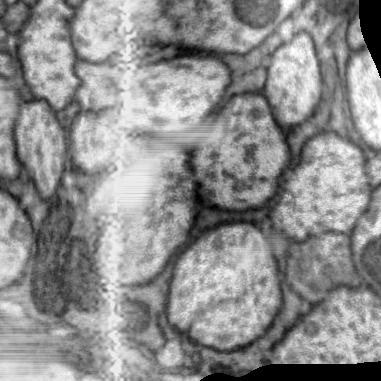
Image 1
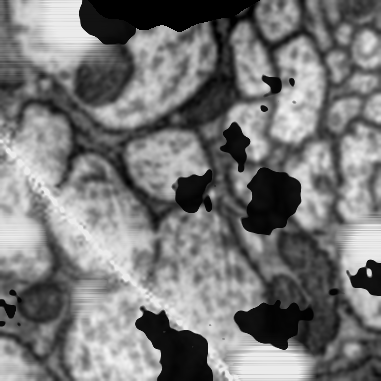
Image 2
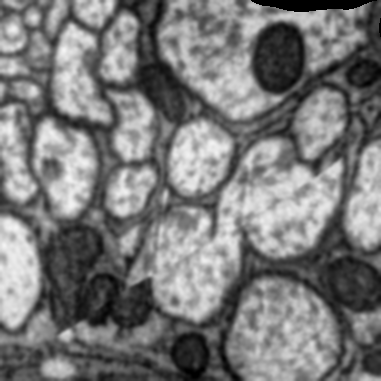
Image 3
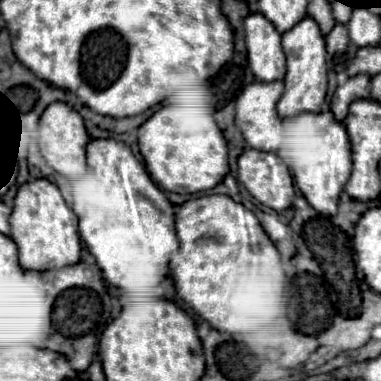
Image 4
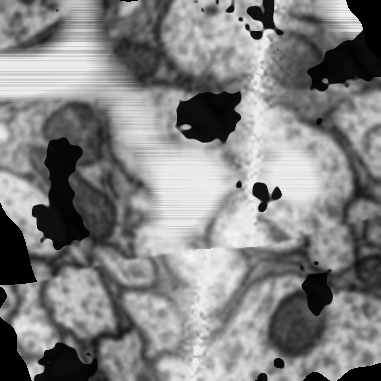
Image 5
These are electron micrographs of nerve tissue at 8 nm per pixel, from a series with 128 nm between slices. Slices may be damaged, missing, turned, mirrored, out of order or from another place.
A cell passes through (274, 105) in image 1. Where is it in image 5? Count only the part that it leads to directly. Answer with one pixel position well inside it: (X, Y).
(330, 247)

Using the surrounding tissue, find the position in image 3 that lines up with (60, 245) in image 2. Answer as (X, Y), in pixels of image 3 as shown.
(328, 225)

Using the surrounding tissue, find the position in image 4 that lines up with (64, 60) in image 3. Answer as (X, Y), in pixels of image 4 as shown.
(313, 63)

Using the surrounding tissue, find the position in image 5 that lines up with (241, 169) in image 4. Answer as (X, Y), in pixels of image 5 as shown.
(192, 243)

